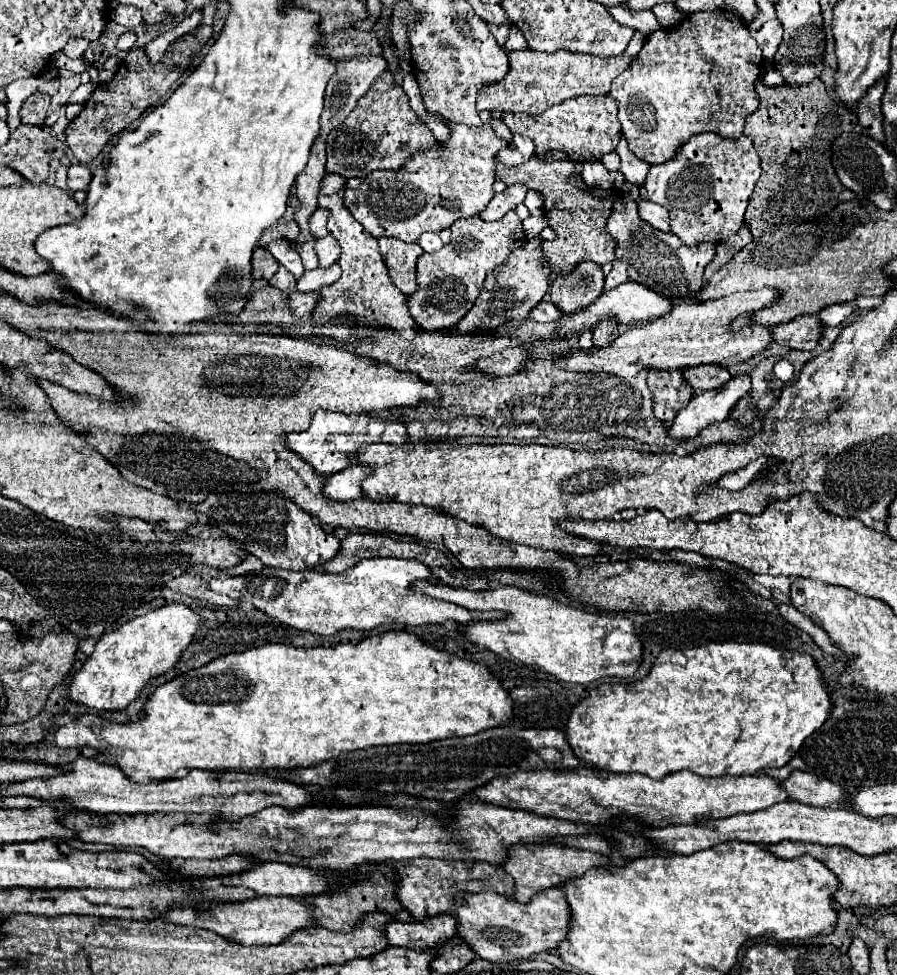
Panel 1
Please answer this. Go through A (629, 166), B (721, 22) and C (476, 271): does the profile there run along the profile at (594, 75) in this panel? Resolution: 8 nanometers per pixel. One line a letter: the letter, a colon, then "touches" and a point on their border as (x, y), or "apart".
A: apart
B: touches (629, 63)
C: apart

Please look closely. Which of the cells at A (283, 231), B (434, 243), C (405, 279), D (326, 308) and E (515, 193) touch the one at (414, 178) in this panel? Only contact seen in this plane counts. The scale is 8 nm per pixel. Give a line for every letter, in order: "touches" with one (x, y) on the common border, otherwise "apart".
A: apart
B: touches (426, 231)
C: touches (398, 238)
D: touches (356, 219)
E: touches (487, 204)

